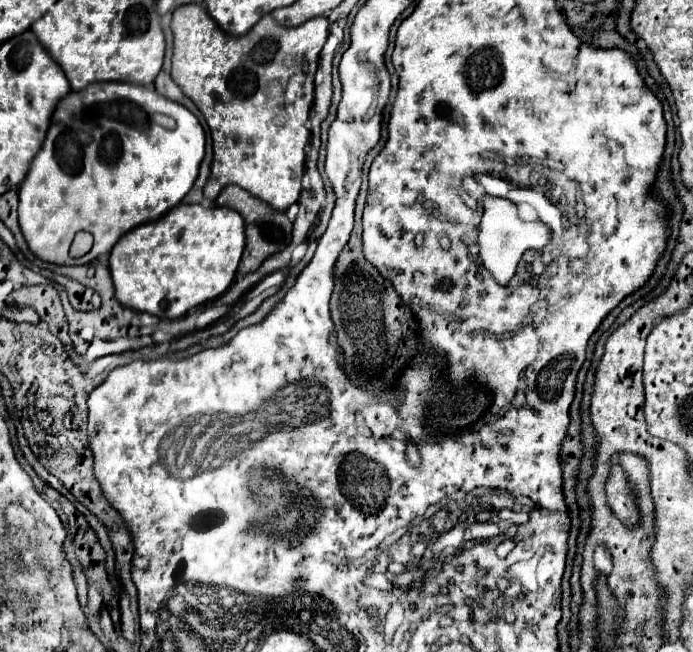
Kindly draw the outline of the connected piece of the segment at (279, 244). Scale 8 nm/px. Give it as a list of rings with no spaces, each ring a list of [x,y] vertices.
[[[226,186],[218,198],[216,198],[218,206],[226,206],[232,208],[236,212],[240,212],[240,216],[244,216],[244,224],[246,224],[246,248],[244,248],[244,256],[240,260],[240,268],[238,274],[248,274],[254,272],[268,256],[284,250],[290,242],[290,234],[292,234],[292,224],[286,218],[284,212],[274,210],[270,204],[266,204],[260,198],[254,198],[252,194],[248,194],[244,188],[240,186]]]

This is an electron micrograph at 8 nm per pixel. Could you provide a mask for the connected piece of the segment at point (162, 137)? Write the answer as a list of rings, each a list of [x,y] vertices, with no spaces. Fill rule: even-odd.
[[[96,82],[80,92],[72,90],[58,102],[42,148],[30,162],[26,180],[18,188],[18,218],[28,248],[34,252],[34,256],[52,264],[92,262],[98,254],[110,252],[120,236],[124,236],[134,226],[156,220],[164,216],[170,208],[174,208],[192,188],[202,158],[204,128],[200,126],[198,118],[188,108],[158,94],[156,90],[130,82]],[[150,114],[172,116],[176,120],[176,130],[154,124],[150,120]],[[86,146],[88,152],[96,152],[96,158],[84,158]],[[114,154],[116,164],[106,164],[108,158],[114,158]],[[80,230],[86,230],[94,236],[92,258],[70,258],[68,254],[74,234]]]

